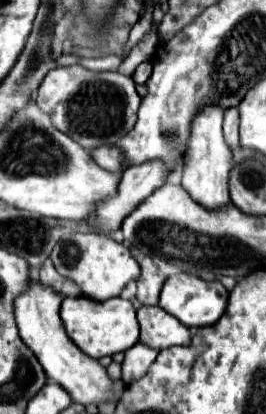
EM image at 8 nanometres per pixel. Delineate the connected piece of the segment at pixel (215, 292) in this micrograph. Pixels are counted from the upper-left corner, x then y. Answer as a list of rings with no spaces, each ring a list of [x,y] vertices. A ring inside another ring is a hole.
[[[178,273],[168,277],[160,293],[160,307],[178,321],[182,321],[186,327],[206,327],[216,323],[216,319],[220,319],[220,315],[226,309],[226,301],[228,301],[228,291],[220,281],[204,281],[188,273]]]

